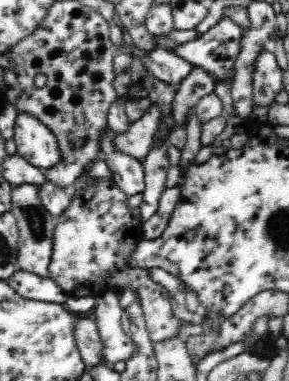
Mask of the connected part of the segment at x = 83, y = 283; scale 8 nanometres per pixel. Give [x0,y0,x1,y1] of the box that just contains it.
[48,178,182,341]

